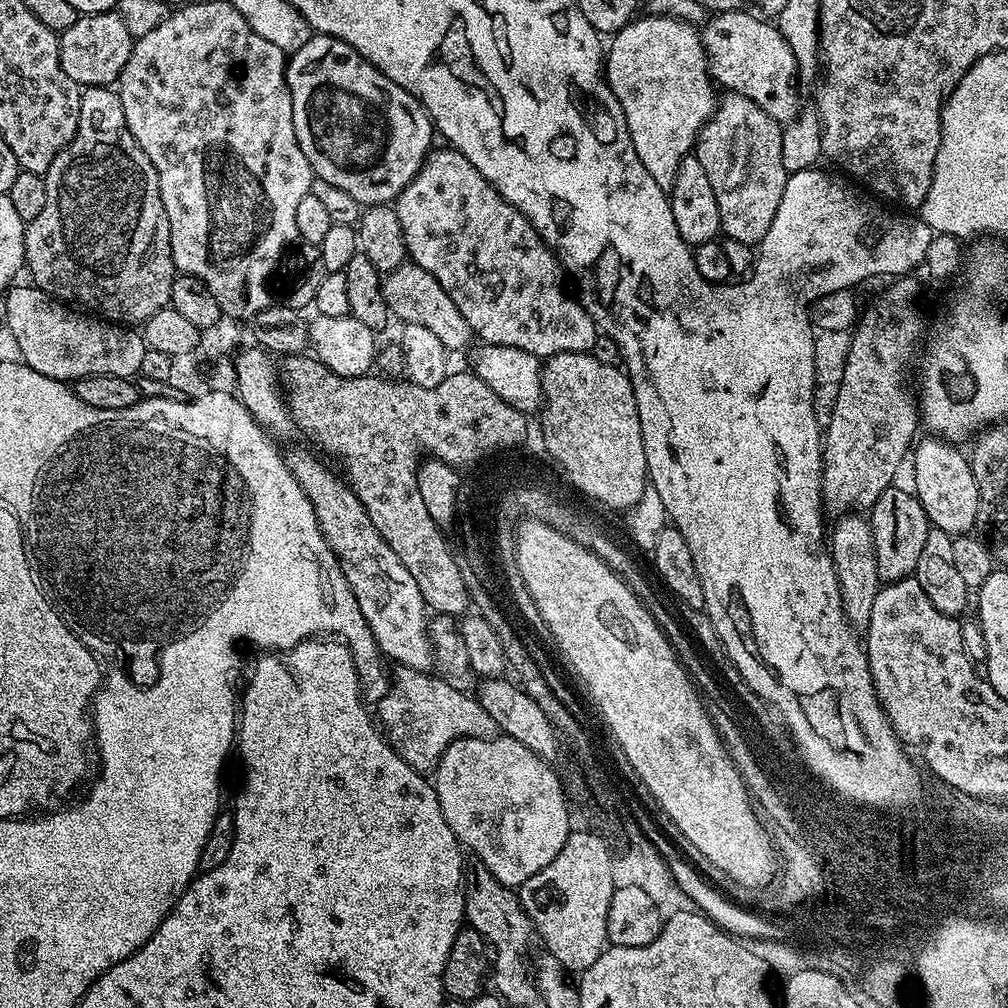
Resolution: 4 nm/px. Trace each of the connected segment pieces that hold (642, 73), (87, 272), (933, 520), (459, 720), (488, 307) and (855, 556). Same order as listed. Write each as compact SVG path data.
M640 14L622 31L615 33L611 40L612 45L606 48L606 79L614 98L618 98L622 106L622 114L630 130L630 142L634 142L634 154L638 154L642 166L646 166L650 178L654 178L664 192L670 193L679 163L695 149L696 137L712 117L718 103L717 93L712 93L714 81L708 73L701 33L697 25L679 20L677 16Z
M108 86L81 91L78 130L43 177L46 206L38 218L27 221L24 230L24 262L27 275L32 275L31 283L58 300L125 326L143 325L150 314L169 307L170 290L178 274L170 250L170 222L162 206L158 174L126 126L119 91Z
M939 438L921 439L910 456L910 468L916 471L914 491L922 502L931 527L949 534L968 534L980 519L978 482L974 482L969 457L959 452L955 443Z
M400 666L395 669L392 676L392 684L388 687L388 693L378 702L378 724L382 729L393 750L407 762L416 772L425 774L435 773L440 765L440 759L444 751L451 746L453 740L494 740L501 735L500 724L482 710L479 699L475 695L454 690L448 681L439 675L431 676L428 672L419 672L416 666Z
M451 146L443 147L429 151L418 174L394 201L407 259L438 278L477 341L514 346L541 358L563 352L591 352L598 335L596 323L579 299L571 300L564 293L566 276L555 252L536 233L532 223L466 162L462 153Z
M845 514L830 528L830 551L832 561L842 590L844 613L848 621L857 630L867 629L870 622L870 610L874 610L874 598L881 590L882 581L878 574L878 558L874 552L874 534L872 525L860 514Z

